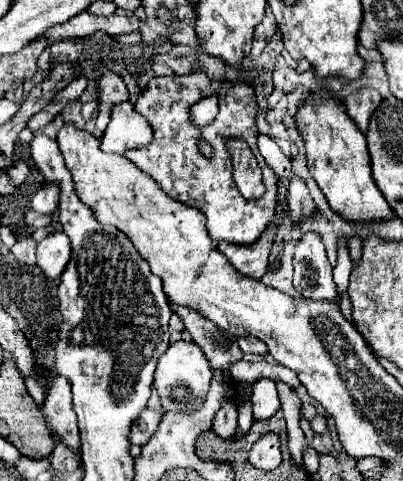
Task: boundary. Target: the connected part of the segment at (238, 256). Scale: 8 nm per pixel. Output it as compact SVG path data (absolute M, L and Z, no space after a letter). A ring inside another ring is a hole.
M268 228L258 242L252 246L236 246L228 242L220 242L218 250L228 258L228 262L242 274L254 280L260 280L266 274L268 264L268 252L272 248L272 236L274 228Z

